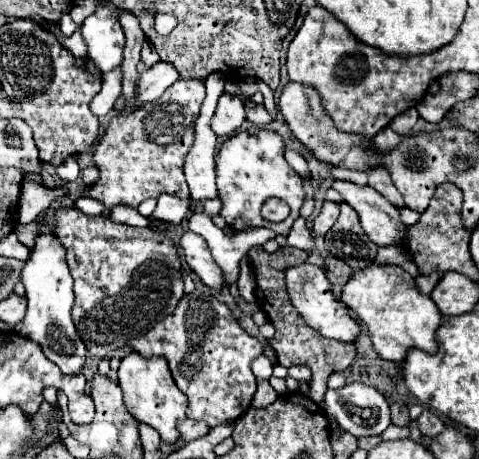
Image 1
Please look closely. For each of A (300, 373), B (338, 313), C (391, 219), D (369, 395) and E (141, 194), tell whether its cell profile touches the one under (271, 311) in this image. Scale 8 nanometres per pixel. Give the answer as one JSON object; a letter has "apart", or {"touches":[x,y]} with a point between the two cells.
{"A":{"touches":[306,366]},"B":{"touches":[300,314]},"C":"apart","D":{"touches":[324,395]},"E":"apart"}

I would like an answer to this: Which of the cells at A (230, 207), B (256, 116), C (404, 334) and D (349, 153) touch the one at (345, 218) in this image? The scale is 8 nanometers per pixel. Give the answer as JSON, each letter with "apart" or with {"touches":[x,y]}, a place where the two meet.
{"A":"apart","B":"apart","C":{"touches":[364,267]},"D":"apart"}

